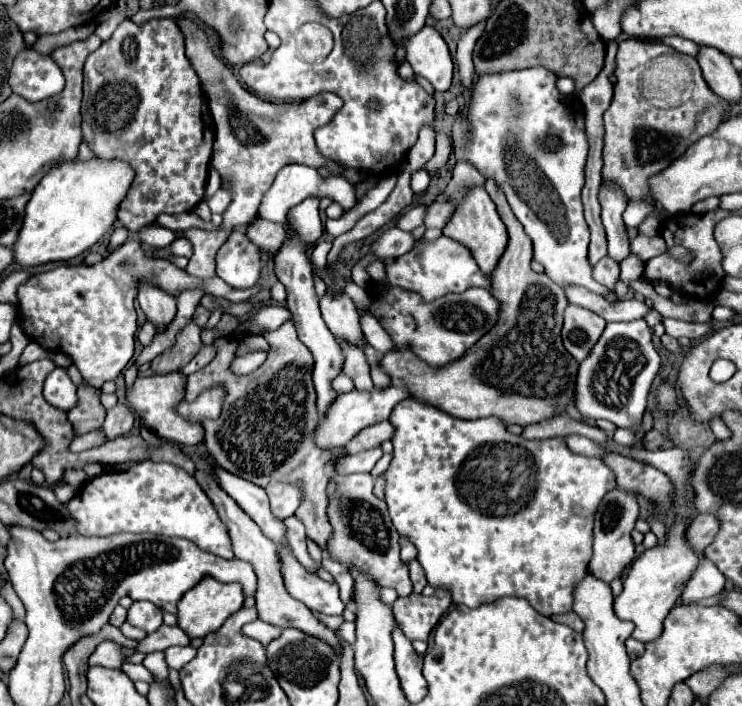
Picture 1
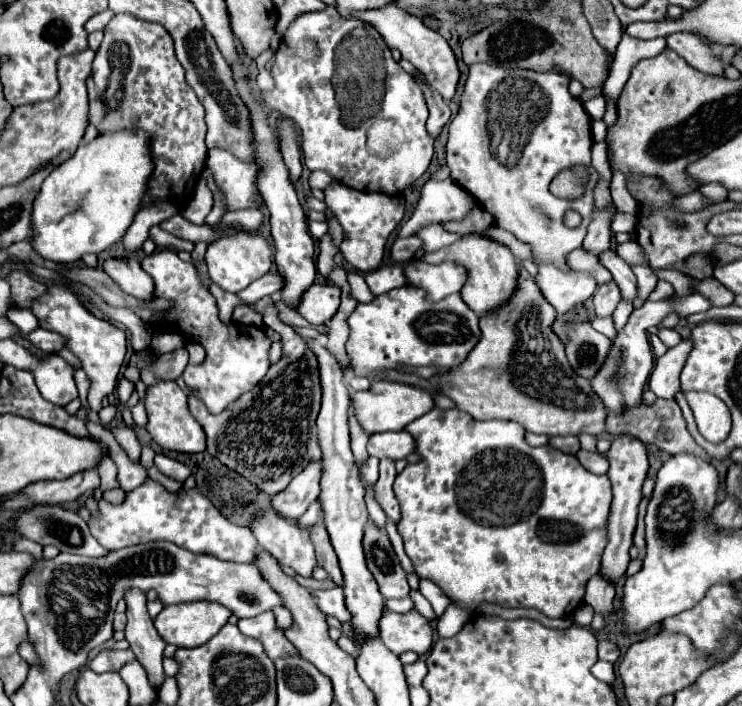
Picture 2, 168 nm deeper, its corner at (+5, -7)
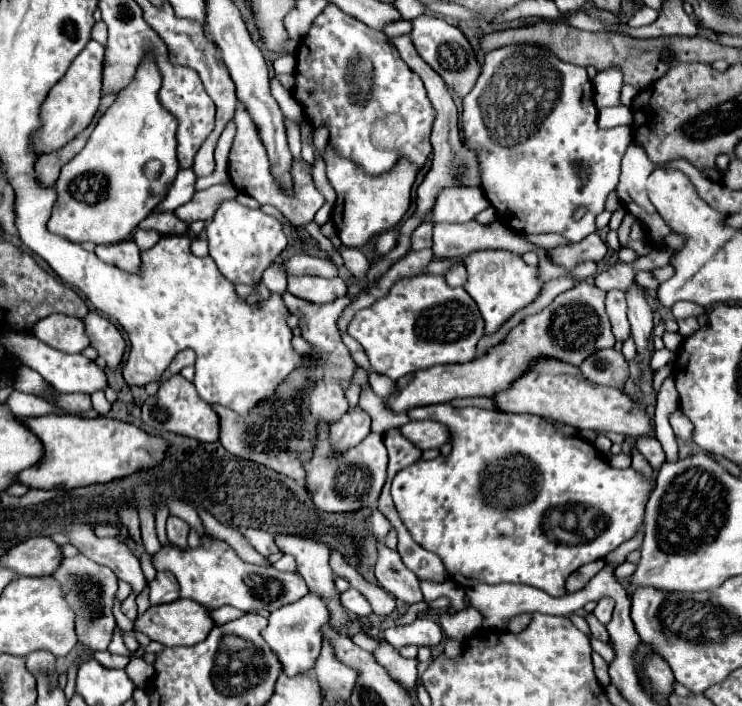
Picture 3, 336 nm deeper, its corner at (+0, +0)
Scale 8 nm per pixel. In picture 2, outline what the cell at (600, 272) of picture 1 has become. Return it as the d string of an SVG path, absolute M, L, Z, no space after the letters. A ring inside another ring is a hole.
M614 282L600 284L596 294L594 294L594 300L592 300L594 312L600 318L610 318L614 314L614 310L616 310L618 302L620 302L620 288L616 288Z

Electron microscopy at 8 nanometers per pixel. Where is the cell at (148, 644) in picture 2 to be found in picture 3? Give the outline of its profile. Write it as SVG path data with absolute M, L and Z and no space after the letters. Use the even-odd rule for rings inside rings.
M71 523L65 527L65 533L69 537L69 543L75 545L85 557L113 569L117 579L129 583L133 595L141 595L141 591L147 587L139 559L127 549L119 535L99 539L93 533L91 525L85 523Z

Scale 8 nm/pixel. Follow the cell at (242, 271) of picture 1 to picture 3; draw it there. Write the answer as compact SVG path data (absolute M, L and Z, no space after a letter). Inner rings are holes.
M223 201L207 225L207 243L209 255L217 263L223 277L231 283L257 285L263 277L263 271L273 265L275 257L285 249L287 237L283 231L283 223L271 215L261 213L259 209L249 209L239 205L237 201Z

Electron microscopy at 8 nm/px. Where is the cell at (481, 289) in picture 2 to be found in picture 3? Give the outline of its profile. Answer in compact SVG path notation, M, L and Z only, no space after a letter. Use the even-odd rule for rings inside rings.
M487 249L487 251L477 251L477 253L467 253L463 257L463 265L469 273L469 279L463 287L473 297L473 301L479 305L479 311L485 319L487 333L497 331L513 313L521 311L531 301L535 301L535 297L541 289L541 281L537 277L539 275L537 267L527 265L521 259L521 255L515 255L509 251Z

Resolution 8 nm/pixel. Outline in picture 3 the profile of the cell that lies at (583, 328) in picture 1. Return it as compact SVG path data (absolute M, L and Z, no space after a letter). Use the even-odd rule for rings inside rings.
M599 349L597 353L589 355L581 363L581 371L589 381L617 389L621 389L629 377L627 359L617 349Z

